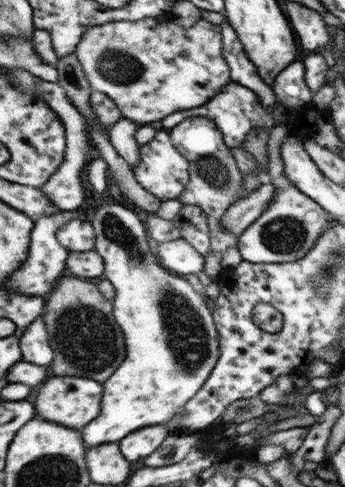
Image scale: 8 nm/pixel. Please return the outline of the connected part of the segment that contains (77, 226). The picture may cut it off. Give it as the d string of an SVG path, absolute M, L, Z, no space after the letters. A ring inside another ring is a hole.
M78 218L69 220L57 229L56 237L59 244L69 252L93 251L96 241L93 225Z

